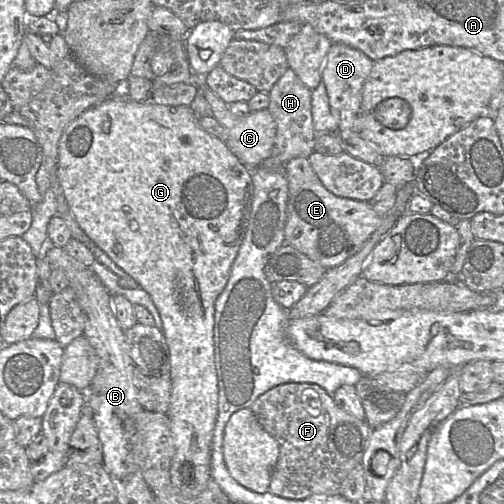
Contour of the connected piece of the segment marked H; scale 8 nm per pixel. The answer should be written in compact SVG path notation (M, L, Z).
M289 67L269 91L267 109L276 124L276 136L271 156L277 158L282 164L296 157L308 158L315 150L316 132L313 127L311 96L312 90L305 86Z

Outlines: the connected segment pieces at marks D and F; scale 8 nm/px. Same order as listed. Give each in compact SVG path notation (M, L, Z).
M332 43L322 66L321 81L326 87L330 110L338 121L339 131L360 133L362 89L372 66L373 61L362 51L343 43Z
M316 384L278 385L260 395L250 408L279 445L279 458L269 485L269 492L276 496L304 500L314 495L340 494L343 480L362 463L370 427L339 408Z

